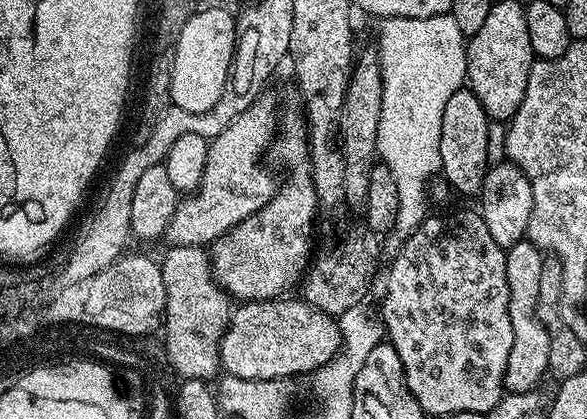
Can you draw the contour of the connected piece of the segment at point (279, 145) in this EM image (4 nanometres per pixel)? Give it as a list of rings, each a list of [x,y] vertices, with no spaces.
[[[283,113],[280,118],[280,129],[277,131],[276,137],[272,143],[272,154],[275,154],[290,171],[286,174],[286,183],[279,185],[274,191],[272,200],[268,200],[268,204],[264,204],[264,208],[260,208],[252,216],[248,216],[240,224],[236,224],[224,236],[220,236],[215,242],[210,243],[208,247],[208,265],[210,273],[215,282],[230,295],[231,299],[237,300],[239,303],[243,302],[262,302],[266,298],[281,298],[287,292],[299,285],[300,279],[306,273],[307,266],[312,261],[312,249],[310,250],[310,237],[314,234],[314,218],[316,222],[316,215],[318,214],[318,197],[314,191],[312,184],[312,176],[310,175],[310,147],[308,145],[308,135],[306,132],[306,124],[301,113],[298,114],[285,114]]]

